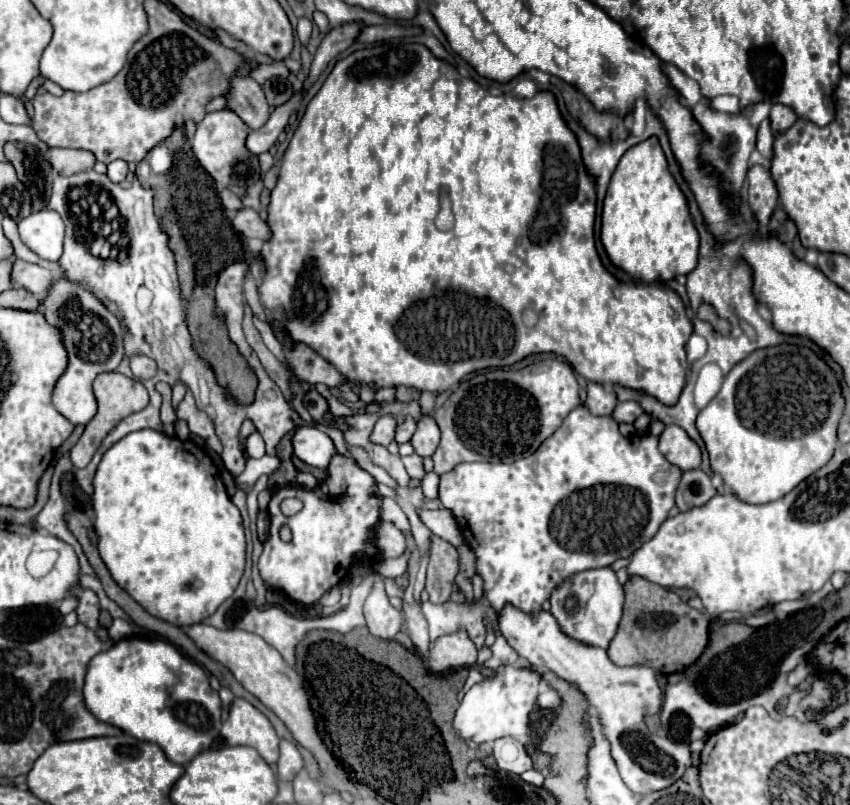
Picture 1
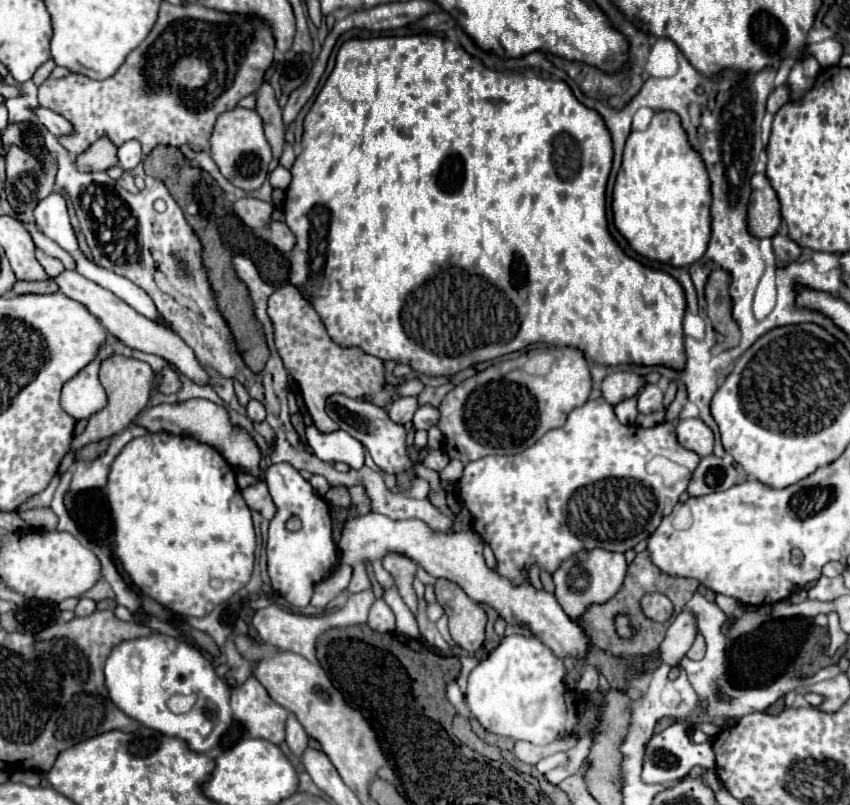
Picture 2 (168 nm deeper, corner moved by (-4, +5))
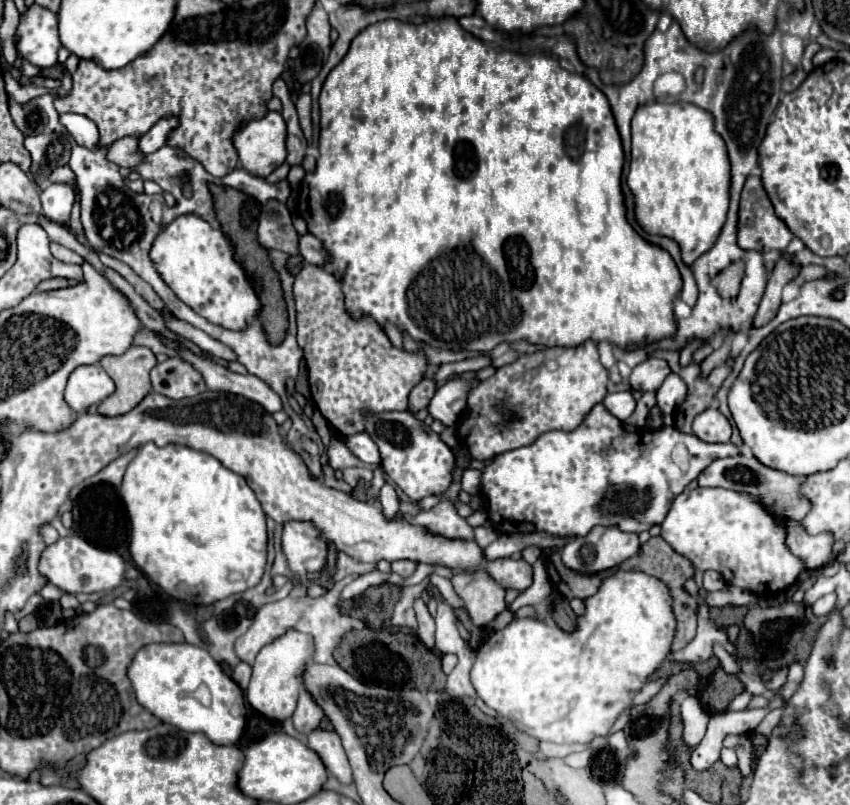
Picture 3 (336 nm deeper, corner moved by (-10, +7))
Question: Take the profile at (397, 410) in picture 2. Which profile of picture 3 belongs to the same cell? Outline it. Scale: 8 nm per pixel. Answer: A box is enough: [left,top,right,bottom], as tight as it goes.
[410,376,436,412]

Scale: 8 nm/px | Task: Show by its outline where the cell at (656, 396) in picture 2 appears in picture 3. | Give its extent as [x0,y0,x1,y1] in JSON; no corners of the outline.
[656,374,688,414]

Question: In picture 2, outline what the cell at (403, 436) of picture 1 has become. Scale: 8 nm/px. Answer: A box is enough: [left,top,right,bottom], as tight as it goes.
[412,406,438,430]

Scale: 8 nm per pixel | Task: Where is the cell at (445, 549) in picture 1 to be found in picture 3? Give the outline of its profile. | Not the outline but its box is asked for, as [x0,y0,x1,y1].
[452,570,506,628]

